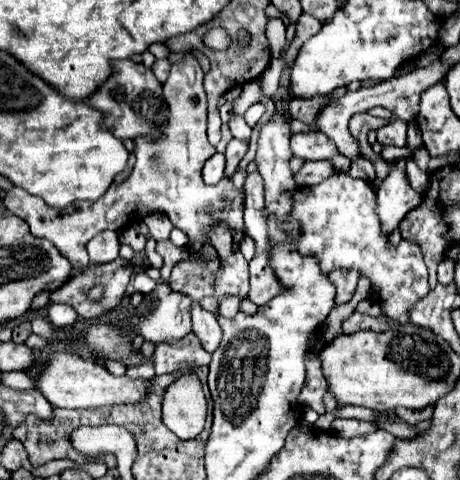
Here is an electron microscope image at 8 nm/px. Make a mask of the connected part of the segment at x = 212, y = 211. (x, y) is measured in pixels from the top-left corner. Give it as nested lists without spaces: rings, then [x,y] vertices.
[[[184,54],[182,62],[172,66],[170,76],[164,84],[164,100],[168,102],[168,110],[170,110],[168,124],[162,128],[160,136],[150,136],[154,140],[136,140],[136,166],[134,166],[130,178],[122,184],[112,184],[106,190],[106,194],[100,196],[96,202],[80,200],[80,202],[72,202],[66,208],[52,208],[44,200],[28,194],[26,190],[12,188],[6,192],[6,208],[12,214],[20,216],[24,222],[28,222],[30,232],[36,238],[50,240],[70,260],[74,270],[84,270],[88,266],[86,244],[102,230],[124,228],[124,224],[126,224],[126,220],[130,220],[130,216],[144,218],[146,214],[150,214],[154,210],[166,212],[166,214],[170,214],[172,224],[176,228],[180,228],[190,240],[188,242],[190,258],[180,260],[172,268],[172,274],[168,278],[168,284],[172,286],[172,290],[182,292],[192,300],[200,300],[204,296],[212,296],[212,298],[216,298],[216,302],[220,302],[224,296],[246,298],[246,294],[248,294],[248,262],[240,254],[240,242],[244,240],[244,220],[242,220],[244,188],[236,188],[232,184],[232,180],[220,180],[216,186],[206,186],[202,182],[202,166],[208,160],[208,156],[212,156],[212,152],[216,152],[214,146],[206,138],[208,110],[206,110],[206,92],[202,88],[202,80],[204,80],[204,72],[200,68],[198,58],[192,54]]]

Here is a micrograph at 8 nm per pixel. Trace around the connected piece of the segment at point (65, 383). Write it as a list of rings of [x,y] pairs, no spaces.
[[[68,350],[56,352],[56,356],[44,364],[42,376],[36,382],[36,388],[44,394],[44,398],[60,408],[98,408],[98,406],[114,406],[114,404],[138,404],[148,396],[150,386],[152,380],[112,376],[104,368],[104,364],[84,360]]]

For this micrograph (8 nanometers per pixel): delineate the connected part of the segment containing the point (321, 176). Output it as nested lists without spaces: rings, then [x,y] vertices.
[[[330,160],[306,162],[304,168],[296,174],[296,182],[298,182],[298,186],[314,186],[314,184],[320,184],[322,180],[326,180],[328,176],[332,176],[336,172],[338,170],[334,168],[334,164]]]

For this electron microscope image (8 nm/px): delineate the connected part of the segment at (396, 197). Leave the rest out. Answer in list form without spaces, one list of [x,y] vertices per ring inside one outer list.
[[[400,158],[400,162],[390,166],[388,178],[380,184],[376,198],[376,216],[382,226],[382,234],[390,236],[402,218],[422,204],[422,196],[414,192],[406,180],[406,160]]]

